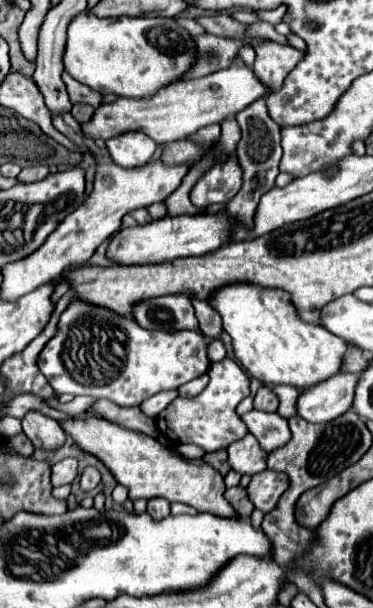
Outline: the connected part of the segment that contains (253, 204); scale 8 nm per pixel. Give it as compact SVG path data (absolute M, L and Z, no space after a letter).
M262 97L262 101L254 101L254 105L250 105L250 109L244 109L244 111L238 113L238 117L236 117L236 121L238 121L238 125L240 125L240 129L242 129L242 139L240 139L238 149L236 149L236 159L238 159L238 165L240 165L240 169L242 169L242 189L238 191L238 195L236 195L236 197L226 205L226 209L224 209L226 213L238 217L238 220L248 225L249 228L253 226L252 219L254 211L256 211L256 207L258 207L258 203L260 203L260 197L262 197L266 191L270 191L270 189L274 187L274 179L276 179L276 175L278 175L278 163L280 163L280 159L282 159L280 129L278 129L278 125L274 125L274 121L270 121L270 115L266 113L264 99L266 99L266 97Z

